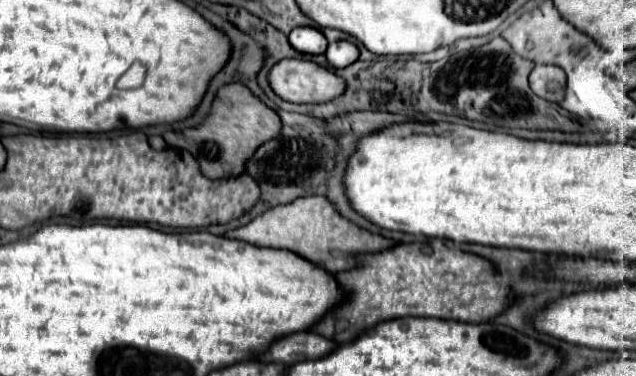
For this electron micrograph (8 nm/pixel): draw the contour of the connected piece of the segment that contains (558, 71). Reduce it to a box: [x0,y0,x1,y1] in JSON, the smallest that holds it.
[529,65,565,103]

